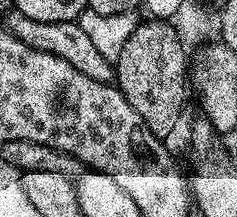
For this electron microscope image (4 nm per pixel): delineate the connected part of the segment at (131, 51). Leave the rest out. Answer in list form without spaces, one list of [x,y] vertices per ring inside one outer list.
[[[155,17],[147,21],[149,23],[137,22],[134,33],[130,33],[126,45],[122,45],[122,53],[114,60],[114,83],[126,101],[130,101],[134,113],[142,117],[150,133],[167,140],[184,111],[184,79],[186,83],[190,75],[190,59],[171,22]]]

